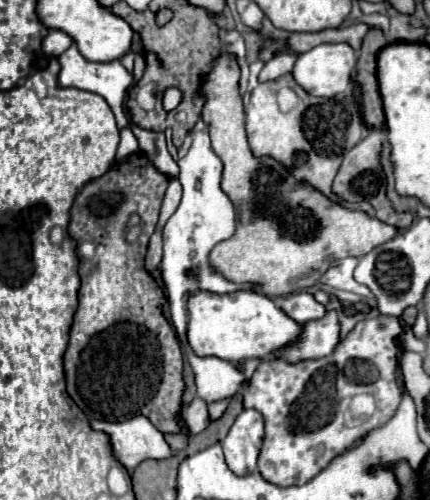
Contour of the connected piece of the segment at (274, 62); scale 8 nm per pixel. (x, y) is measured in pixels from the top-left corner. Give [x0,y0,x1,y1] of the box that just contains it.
[259,53,297,81]

